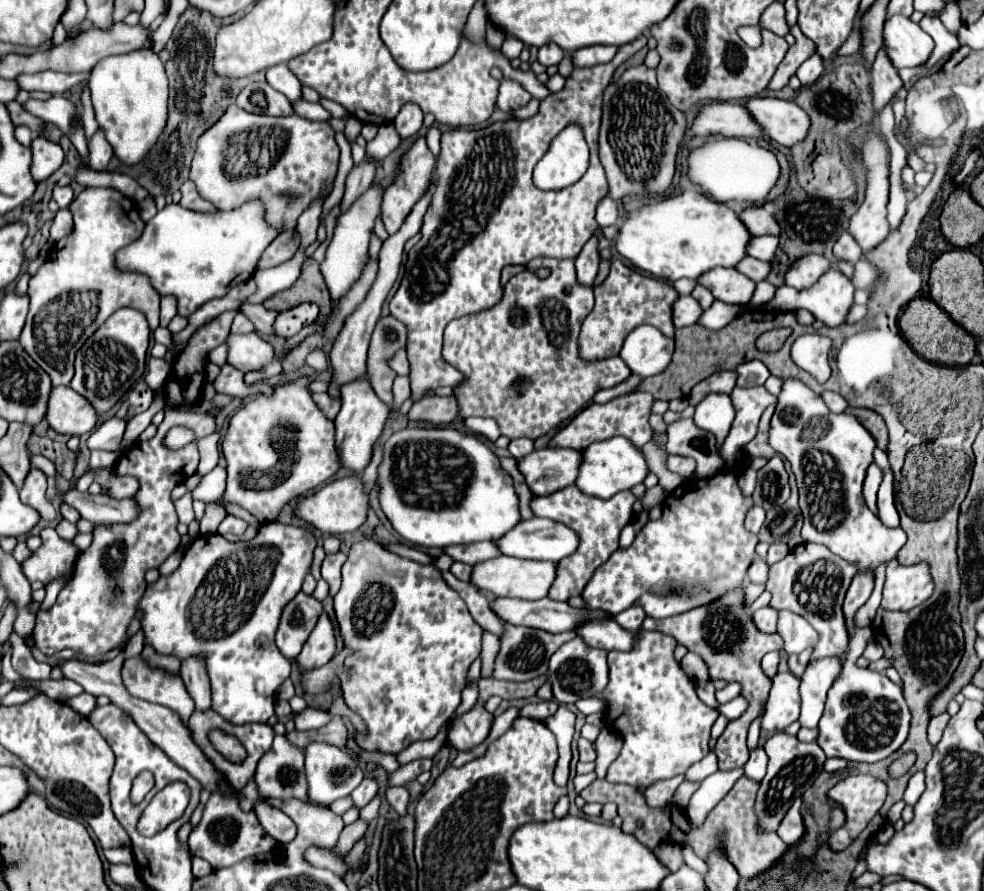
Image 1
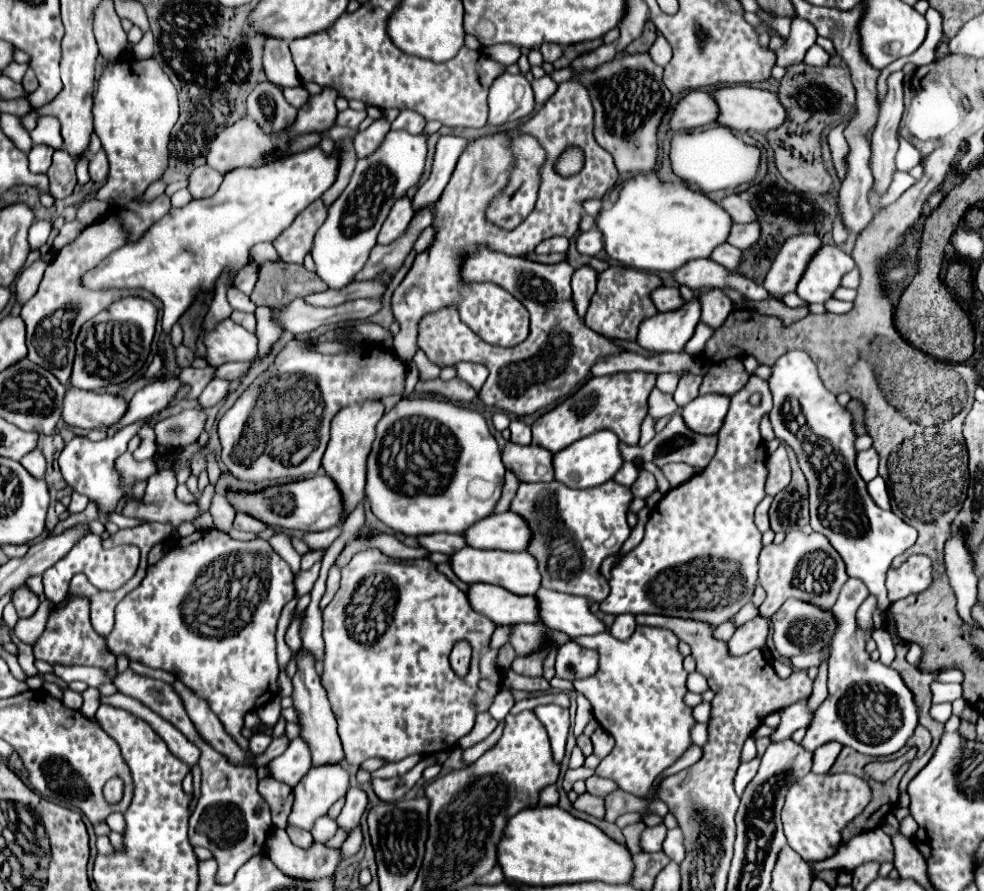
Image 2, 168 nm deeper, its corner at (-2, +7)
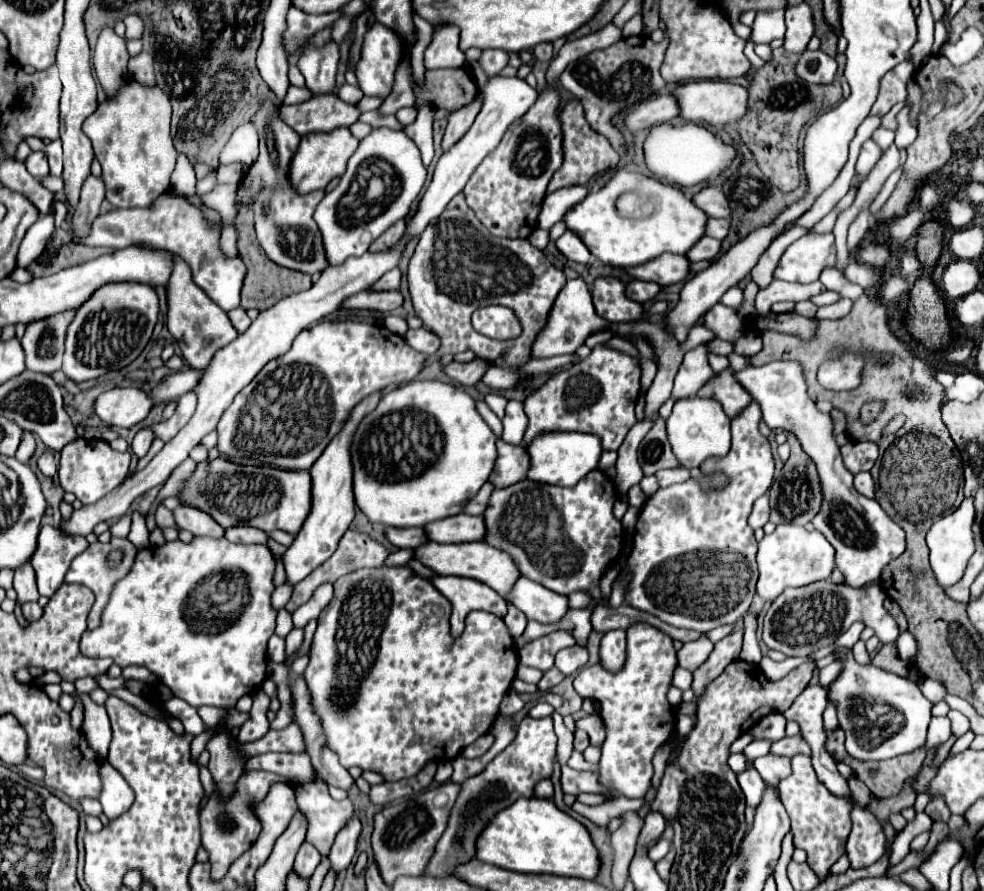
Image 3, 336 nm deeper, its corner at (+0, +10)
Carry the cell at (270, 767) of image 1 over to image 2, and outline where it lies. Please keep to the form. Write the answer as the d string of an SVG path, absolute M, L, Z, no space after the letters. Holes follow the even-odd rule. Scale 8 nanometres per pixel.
M254 734L250 738L250 752L254 754L264 754L264 748L268 748L270 744L270 736L264 736L264 734Z

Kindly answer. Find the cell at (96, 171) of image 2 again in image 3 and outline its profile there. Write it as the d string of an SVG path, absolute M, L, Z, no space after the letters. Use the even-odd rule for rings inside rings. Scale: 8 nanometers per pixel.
M90 175L86 179L86 183L82 185L80 201L72 213L74 235L78 239L86 237L86 229L90 229L90 221L94 221L94 217L100 215L100 203L102 201L104 201L104 181Z

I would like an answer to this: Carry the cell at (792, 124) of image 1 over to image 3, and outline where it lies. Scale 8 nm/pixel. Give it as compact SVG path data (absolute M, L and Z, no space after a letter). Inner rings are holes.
M688 81L680 87L676 87L672 91L674 97L678 97L680 105L678 109L682 109L682 113L678 117L682 117L684 121L692 121L692 123L700 123L700 125L712 125L712 127L724 127L726 123L734 123L738 121L746 109L748 109L748 91L740 85L734 85L734 83L728 83L728 81Z

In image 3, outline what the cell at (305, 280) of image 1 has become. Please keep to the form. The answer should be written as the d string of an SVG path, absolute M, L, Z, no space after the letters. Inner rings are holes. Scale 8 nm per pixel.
M240 205L240 209L238 209L236 231L238 231L238 243L236 243L238 257L242 257L242 261L246 263L246 277L244 277L244 283L242 283L240 307L264 311L264 309L270 309L272 305L276 305L284 297L300 293L300 291L306 291L306 289L312 287L312 277L310 275L300 273L300 271L292 271L292 269L286 269L286 267L280 267L280 265L276 265L276 263L272 263L268 259L268 255L264 253L264 249L256 241L254 223L252 223L252 209L248 205Z

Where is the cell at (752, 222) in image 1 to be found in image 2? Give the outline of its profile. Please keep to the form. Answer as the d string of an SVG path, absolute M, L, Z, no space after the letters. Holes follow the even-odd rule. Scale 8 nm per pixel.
M738 194L726 196L726 198L722 200L722 208L732 216L734 222L744 222L744 224L748 224L748 222L754 222L754 220L756 220L754 208L752 208L746 200L742 200Z

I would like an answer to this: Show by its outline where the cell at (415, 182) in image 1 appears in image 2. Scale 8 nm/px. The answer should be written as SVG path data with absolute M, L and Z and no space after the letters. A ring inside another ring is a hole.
M402 196L400 200L396 200L396 204L392 206L380 234L378 234L378 242L380 244L390 244L392 240L396 240L396 236L404 234L404 228L408 228L410 220L412 220L412 204L408 196Z

